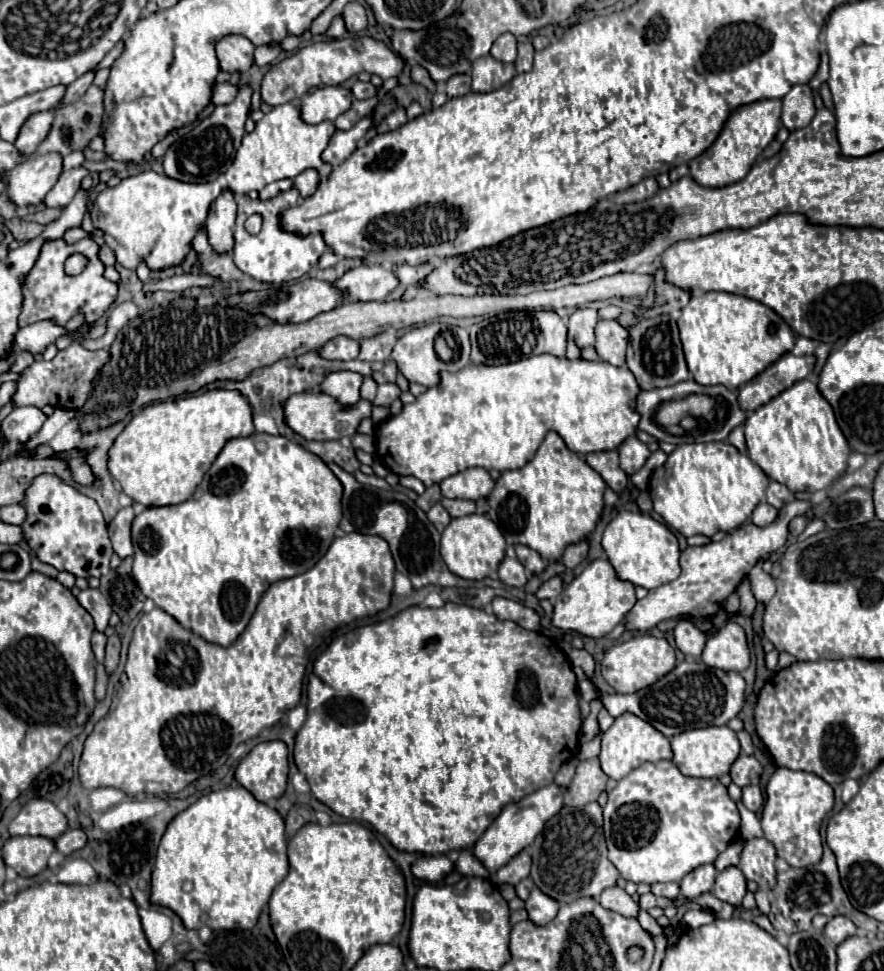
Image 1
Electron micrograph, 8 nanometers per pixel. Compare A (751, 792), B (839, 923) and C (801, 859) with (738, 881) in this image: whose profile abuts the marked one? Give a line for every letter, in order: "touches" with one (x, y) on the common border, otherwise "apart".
A: apart
B: apart
C: apart

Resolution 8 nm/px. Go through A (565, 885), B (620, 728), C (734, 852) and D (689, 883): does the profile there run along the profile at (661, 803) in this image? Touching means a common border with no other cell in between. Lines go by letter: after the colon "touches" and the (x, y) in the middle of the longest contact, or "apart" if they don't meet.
A: touches (606, 844)
B: touches (640, 765)
C: touches (724, 850)
D: touches (695, 869)

